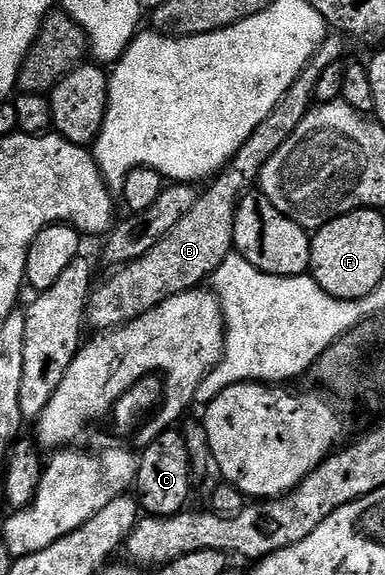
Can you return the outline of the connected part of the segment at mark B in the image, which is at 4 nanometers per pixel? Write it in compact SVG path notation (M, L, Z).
M335 33L328 34L325 42L311 59L309 66L300 73L297 81L293 81L293 85L289 85L285 97L281 97L281 101L277 101L273 113L269 113L269 117L265 117L265 121L261 121L261 125L257 125L257 129L253 129L253 133L243 142L239 152L228 161L227 166L218 175L206 184L206 187L208 186L207 192L204 190L200 194L199 200L193 205L193 209L189 209L189 213L185 213L185 217L181 217L181 221L177 221L177 225L173 225L171 232L161 241L157 241L157 245L153 245L153 249L149 249L149 253L145 253L145 257L141 257L132 263L123 264L114 272L115 276L108 283L103 283L100 287L98 284L92 290L85 319L90 326L92 323L96 327L94 329L96 332L106 333L114 328L123 327L129 321L149 313L169 297L180 295L183 291L196 290L202 284L199 282L202 279L203 282L210 280L221 265L221 261L225 261L225 257L232 254L235 242L233 225L235 224L235 211L239 207L239 201L258 184L259 174L265 169L269 157L273 157L273 153L277 153L277 149L281 149L281 145L285 145L285 141L289 141L289 137L293 137L293 129L297 129L297 125L301 125L303 118L311 111L317 81L320 79L321 73L325 69L329 69L329 65L338 63L344 58L342 56L343 43L338 37L340 38Z

